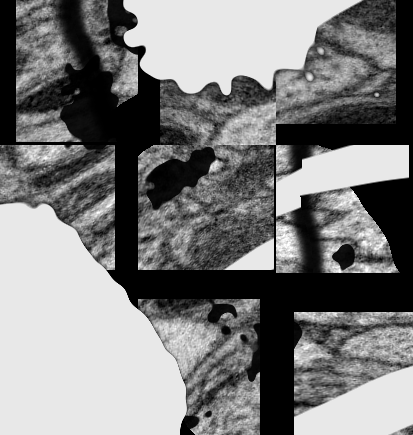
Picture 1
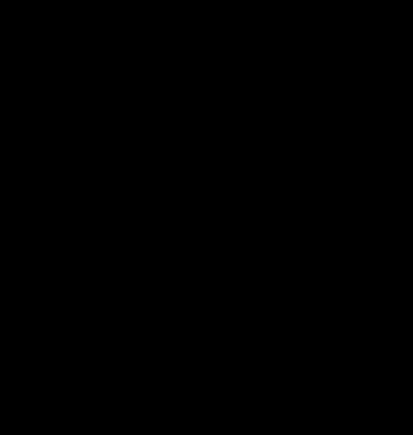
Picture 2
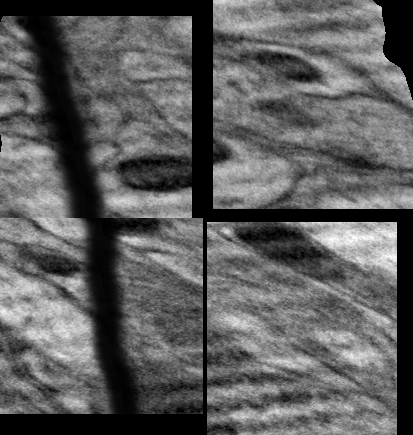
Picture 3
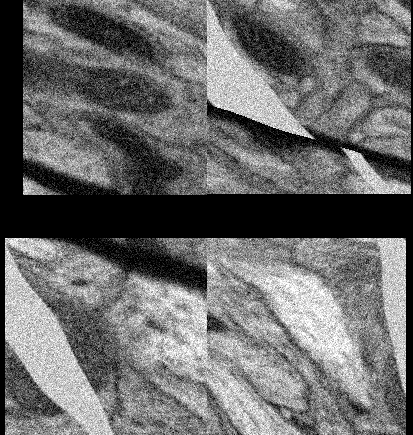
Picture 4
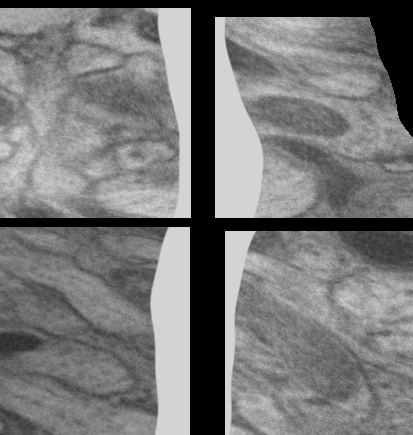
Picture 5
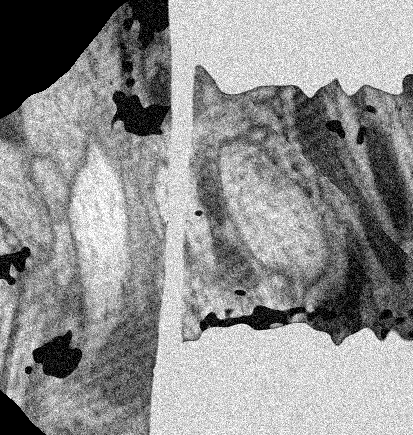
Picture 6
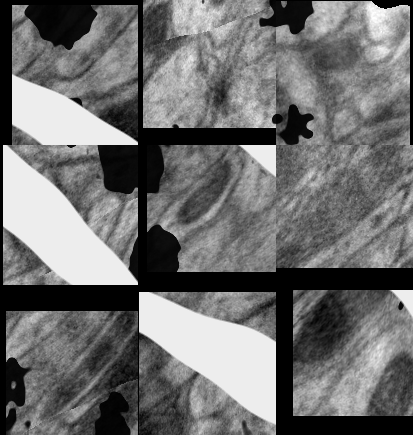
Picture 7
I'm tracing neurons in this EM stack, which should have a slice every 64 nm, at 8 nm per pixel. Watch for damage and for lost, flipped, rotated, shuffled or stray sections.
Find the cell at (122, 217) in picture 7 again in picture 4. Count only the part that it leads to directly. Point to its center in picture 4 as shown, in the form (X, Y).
(374, 28)

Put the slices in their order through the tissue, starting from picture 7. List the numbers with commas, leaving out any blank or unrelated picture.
7, 3, 1, 5, 4, 6

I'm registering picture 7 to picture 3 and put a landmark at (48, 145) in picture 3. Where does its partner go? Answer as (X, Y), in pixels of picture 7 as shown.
(323, 39)

